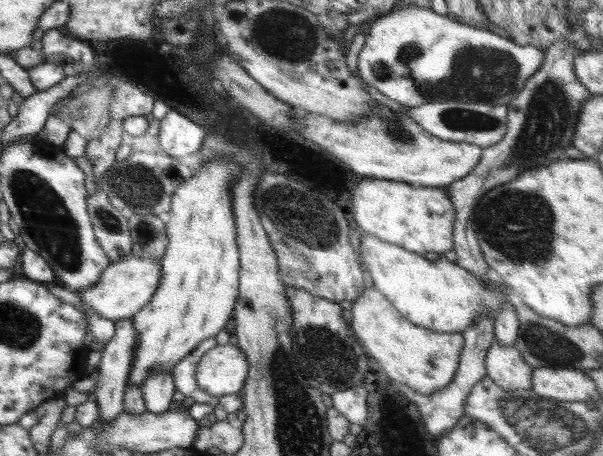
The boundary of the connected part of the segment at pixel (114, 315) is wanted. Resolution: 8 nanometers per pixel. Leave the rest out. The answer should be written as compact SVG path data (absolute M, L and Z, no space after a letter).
M130 255L116 263L111 262L96 284L76 292L80 297L80 303L96 311L98 317L116 322L120 319L132 318L152 299L160 284L160 277L161 268L158 260L154 262Z

